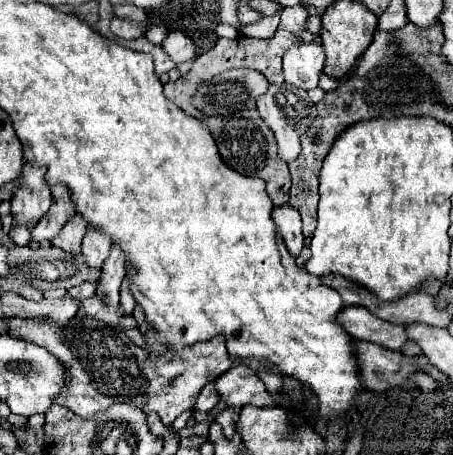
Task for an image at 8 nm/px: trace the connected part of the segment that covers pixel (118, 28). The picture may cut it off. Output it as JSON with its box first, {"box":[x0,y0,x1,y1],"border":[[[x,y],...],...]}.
{"box":[111,17,143,39],"border":[[[113,17],[111,21],[111,33],[121,37],[121,39],[137,39],[137,37],[143,37],[143,27],[133,23],[133,21],[127,21],[127,19],[119,19],[119,17]]]}

